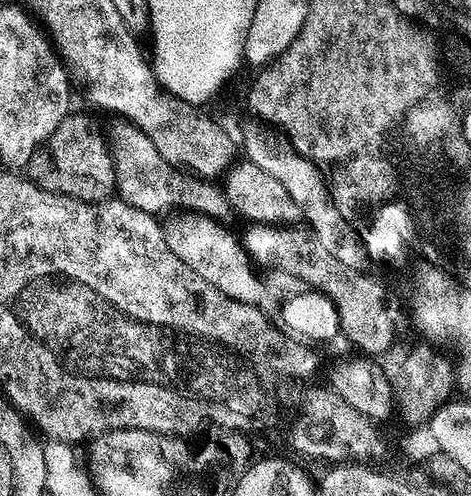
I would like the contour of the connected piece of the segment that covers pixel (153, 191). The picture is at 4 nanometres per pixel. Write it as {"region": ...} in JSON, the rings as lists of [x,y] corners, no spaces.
{"region":[[[119,117],[113,122],[115,123],[104,131],[104,139],[114,162],[114,186],[117,198],[136,209],[147,211],[152,216],[157,216],[158,211],[166,213],[171,209],[181,209],[183,212],[194,211],[196,214],[208,215],[219,221],[231,218],[232,212],[226,194],[222,192],[217,182],[209,178],[191,177],[170,164],[156,151],[152,141],[136,124]]]}

